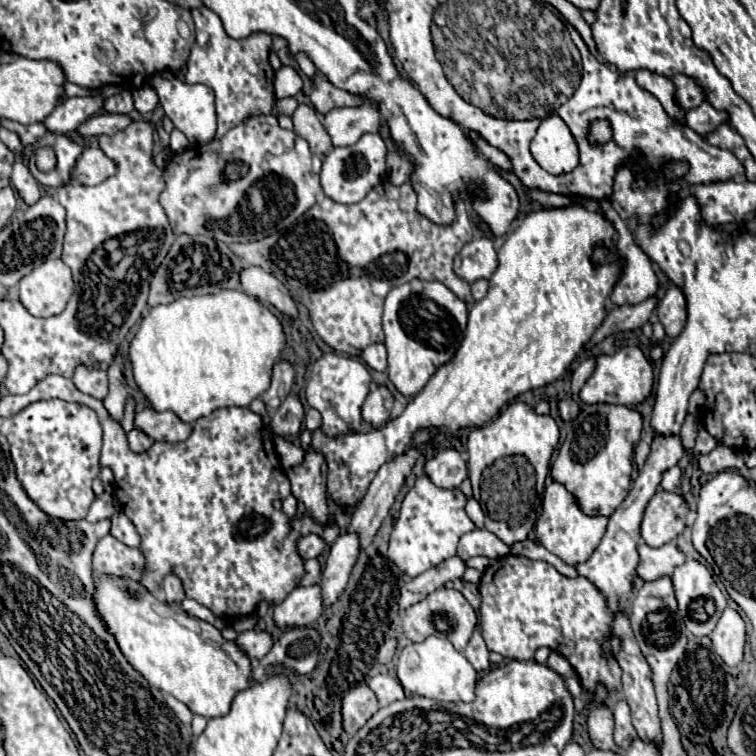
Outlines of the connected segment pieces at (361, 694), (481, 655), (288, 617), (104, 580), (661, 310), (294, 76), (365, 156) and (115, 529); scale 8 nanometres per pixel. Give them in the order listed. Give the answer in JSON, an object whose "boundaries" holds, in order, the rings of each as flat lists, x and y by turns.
{"boundaries":[[[357,686,343,696,343,726,347,734,355,734,365,726,365,722,379,710,375,692,367,686]],[[477,626,473,638,469,640,467,648,465,648,465,656,475,666,475,670,479,672,479,676,483,676,483,674,489,672,489,666,491,666,491,662,489,662,489,650,487,650,483,638,481,638,479,626]],[[319,584,307,588,295,588,285,602,275,606,275,624,281,628,291,626,309,626,313,624,325,610,323,590]],[[101,576,97,582,97,594,95,594,97,610,107,626,107,630,117,638,119,648,123,650,125,658,133,664,137,672,145,676,145,680,167,692,173,694,177,700,181,700,193,714,201,714,205,718,219,718,225,716,231,710,231,700,253,686,251,680,251,658,239,648,235,640,225,640,221,632,193,616,187,616,179,604,167,604,157,600,151,592,145,590,139,582,133,582,129,578,113,578,113,576]],[[671,286,665,292,663,300,657,304,657,316,659,316,659,322,665,326,667,336,677,338,685,326,685,320,687,320,685,296,683,296,681,288]],[[283,66,281,70,275,72,275,96,285,98,285,96,295,96,301,90,303,80,291,66]],[[363,134,357,144,345,148,333,148,331,154,325,156,321,168,321,186,329,198,341,204,357,204,381,182,385,174,385,142,379,134]],[[115,512,111,516,111,534,127,546,141,544,141,536,135,532,135,526,131,524,131,520,127,516,123,516,123,512]]]}

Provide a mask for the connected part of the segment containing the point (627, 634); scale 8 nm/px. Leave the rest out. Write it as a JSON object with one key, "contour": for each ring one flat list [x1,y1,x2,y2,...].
{"contour":[[625,614,617,616,615,618,615,634,619,636,621,640,621,652,619,652,619,666,623,670,623,676,621,676,621,688,623,688,623,694,629,702,629,708,631,708,631,716,633,716,633,726,639,734,639,738,643,742,649,742,649,744,655,744,659,750,661,750,661,744,663,744,663,734,661,734,661,724,659,724,659,714,657,714,657,700,655,700,655,688,653,688,653,682,651,682,651,668,647,664,647,660,643,658,637,642,633,640,633,632,629,628,629,618]]}

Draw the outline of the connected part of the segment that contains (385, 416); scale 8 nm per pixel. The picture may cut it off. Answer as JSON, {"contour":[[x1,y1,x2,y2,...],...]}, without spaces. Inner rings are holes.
{"contour":[[377,386,375,390,369,392,369,396,361,408,361,416,369,426,379,428,389,420,391,408,393,408,391,392,385,386]]}

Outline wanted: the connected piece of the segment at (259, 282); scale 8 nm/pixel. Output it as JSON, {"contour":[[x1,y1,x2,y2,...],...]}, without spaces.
{"contour":[[251,266,251,268,243,270,241,272,241,288,247,294,255,296,257,300,273,304,279,312,287,314,289,318,293,318,293,320,299,318,297,304,291,298,289,290,275,276,271,276,269,272,265,272,263,268]]}

